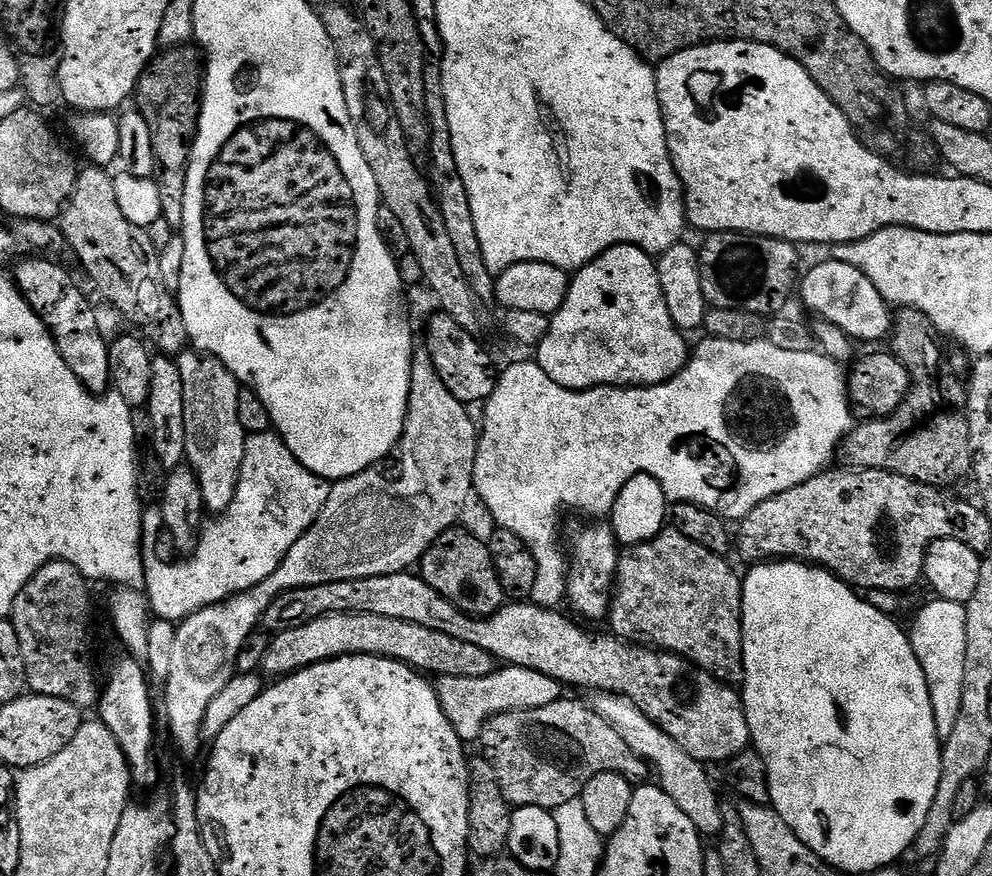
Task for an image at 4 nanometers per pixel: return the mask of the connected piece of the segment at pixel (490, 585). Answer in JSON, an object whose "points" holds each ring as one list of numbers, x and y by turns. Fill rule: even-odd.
{"points":[[450,528,435,540,420,559,418,575,467,616,492,616,506,603,498,570,494,570,487,543,472,532,463,532,462,528]]}

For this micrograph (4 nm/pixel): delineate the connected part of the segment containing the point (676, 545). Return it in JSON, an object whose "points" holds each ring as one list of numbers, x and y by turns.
{"points":[[674,526,665,527,663,532,646,542,625,547,616,567,616,582,611,595,611,631,621,640,673,652,675,656,682,656,706,670,714,678,733,686,739,685,744,674,744,586,741,573,736,573,728,562,725,557,706,550,706,546,690,542,690,538,686,538,686,534]]}

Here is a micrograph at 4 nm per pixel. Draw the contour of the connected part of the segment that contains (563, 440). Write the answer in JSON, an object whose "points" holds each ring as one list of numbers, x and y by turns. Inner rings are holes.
{"points":[[704,338,700,345,695,345,690,359,684,369,674,378,670,378,661,384,652,384,649,388,585,388,583,392,575,392,569,388,558,386,535,362,529,364,512,364,508,369,499,373,494,390,488,400,483,401,484,424,478,428,478,443,476,446,476,461,474,462,475,495,480,496,482,503,488,507,490,515,496,519,496,528,510,530,510,534,518,534,522,542,534,554,534,562,538,562,538,578,534,581,535,603,549,606,555,609,565,603,568,595,568,566,569,553,560,545,560,515,564,508,573,508,588,518,608,518,612,515,612,507,626,482,634,478,639,472,645,472,652,476,662,486,669,501,677,504,697,504,706,510,715,512,724,517,728,522,739,522,744,519,754,506,766,502,766,498,774,498,802,482,806,482,811,476,817,476,819,472,829,467,828,459,837,455,842,441,851,433,854,427,854,409,848,399,848,381,846,372,841,365,830,359,829,356,819,351,806,354,794,354,790,350,778,350,778,346,769,344,767,339,751,340,750,342,730,342,729,340,714,340]]}

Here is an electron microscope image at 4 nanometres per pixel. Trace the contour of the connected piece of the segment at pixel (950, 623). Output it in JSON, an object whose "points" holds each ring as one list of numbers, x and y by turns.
{"points":[[939,598,932,601,916,616,910,627,912,649,922,666,922,674,926,674,926,682,930,690,930,702,934,706,934,726,941,741,950,738,954,726,958,722,958,710,962,710,962,686,966,682,966,607,958,602,946,602]]}

